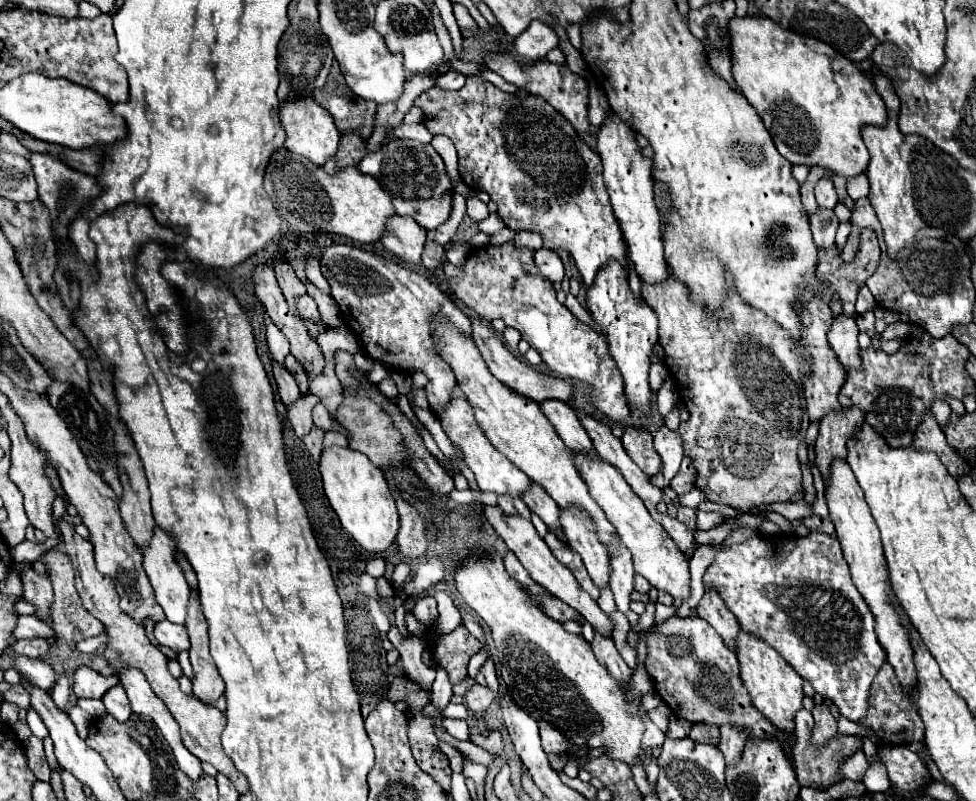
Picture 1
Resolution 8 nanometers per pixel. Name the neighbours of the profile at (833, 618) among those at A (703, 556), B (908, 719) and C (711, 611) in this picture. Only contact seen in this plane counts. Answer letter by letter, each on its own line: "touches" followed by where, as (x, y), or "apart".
A: touches (707, 568)
B: touches (869, 691)
C: touches (725, 603)

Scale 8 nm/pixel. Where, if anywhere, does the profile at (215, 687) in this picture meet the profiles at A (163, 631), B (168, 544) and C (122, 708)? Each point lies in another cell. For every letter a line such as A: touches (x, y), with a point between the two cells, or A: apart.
A: touches (188, 637)
B: touches (187, 607)
C: apart

